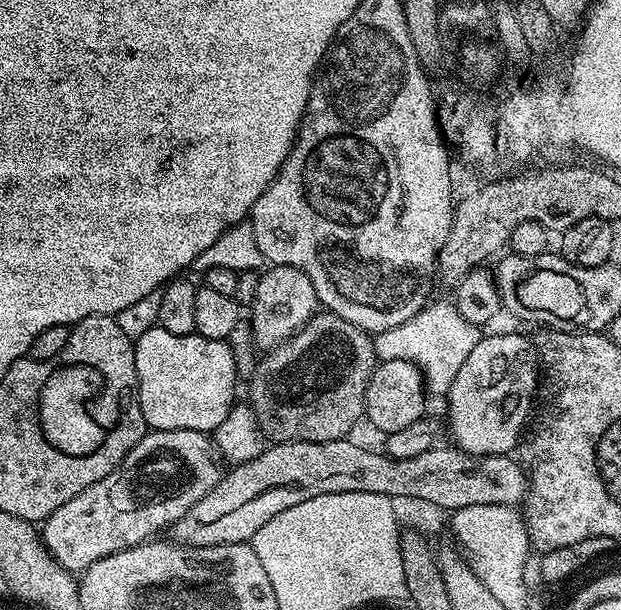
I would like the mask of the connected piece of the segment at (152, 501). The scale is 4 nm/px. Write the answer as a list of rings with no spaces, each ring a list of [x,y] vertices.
[[[174,429],[173,431],[149,430],[130,449],[130,453],[120,462],[119,467],[113,469],[102,481],[94,481],[78,497],[70,497],[54,513],[42,523],[42,538],[48,552],[59,561],[63,567],[73,573],[82,573],[94,561],[127,547],[137,547],[139,543],[149,542],[160,530],[171,528],[181,517],[190,510],[222,477],[222,470],[216,464],[214,443],[203,431],[190,429]]]

